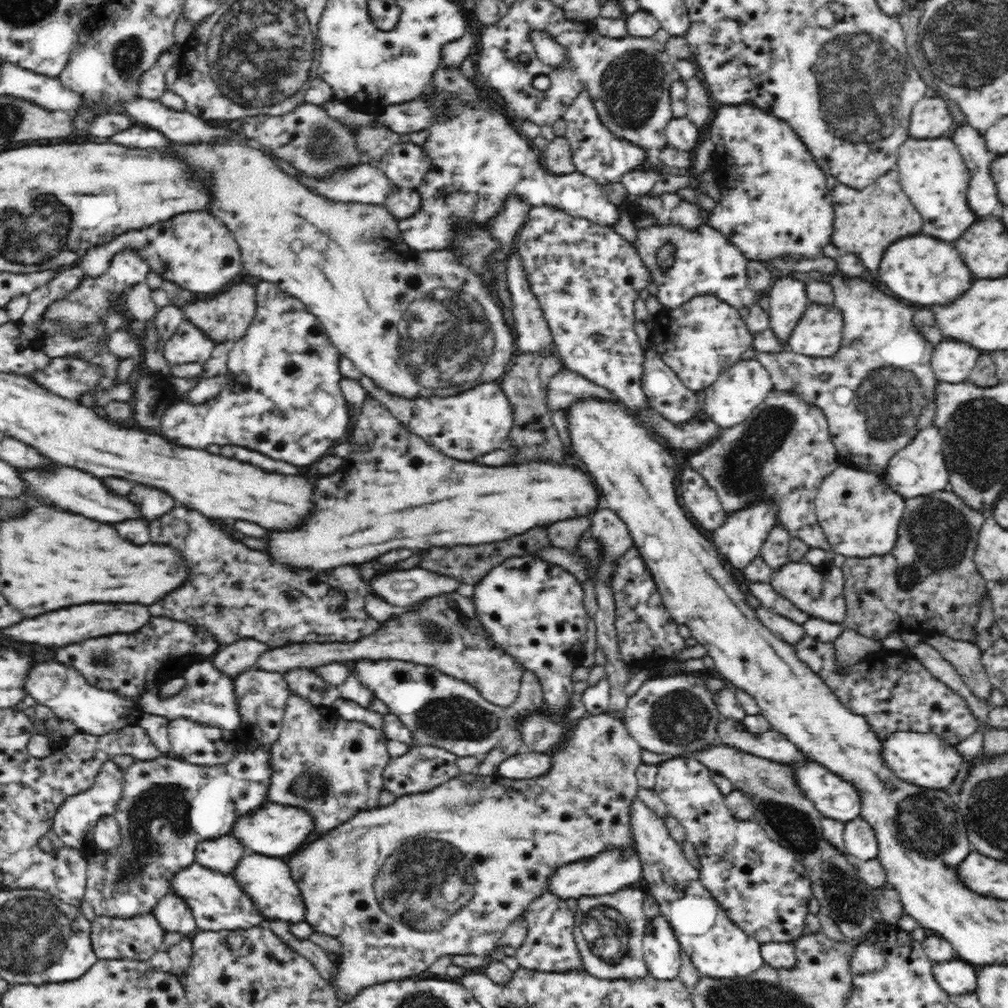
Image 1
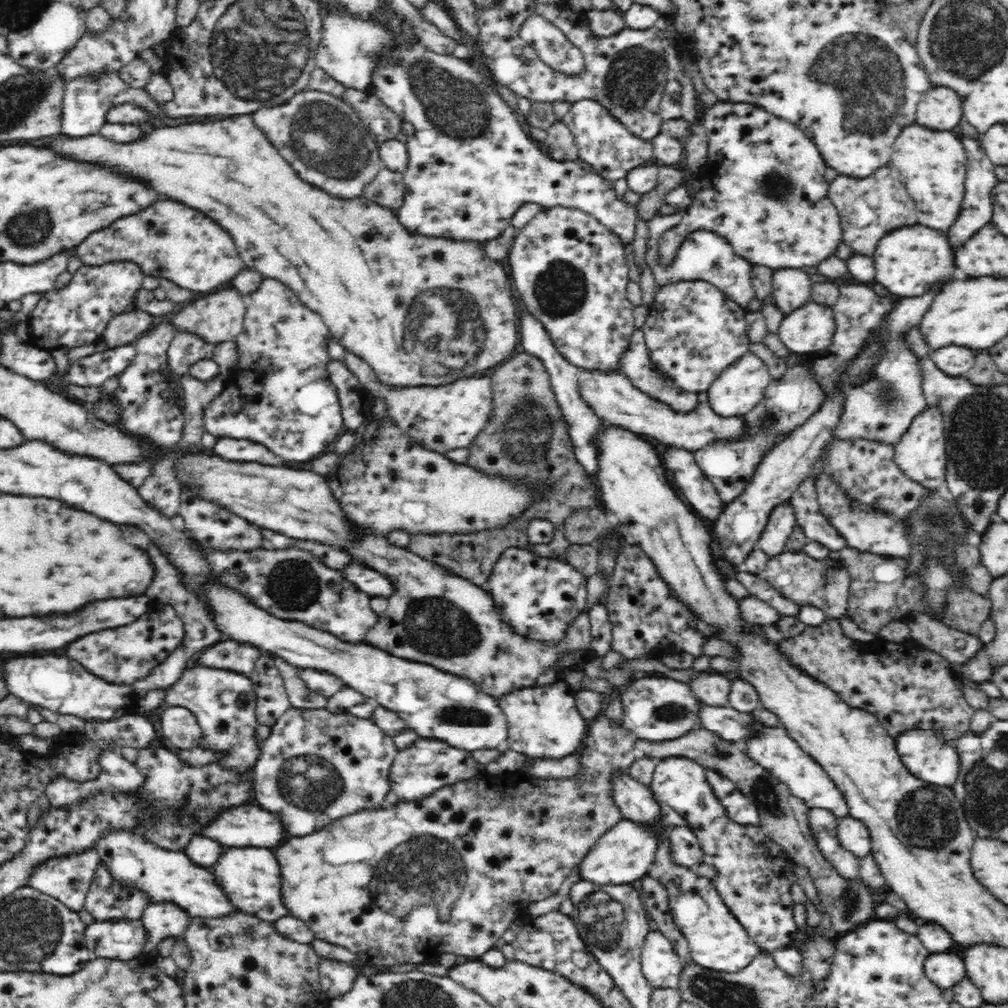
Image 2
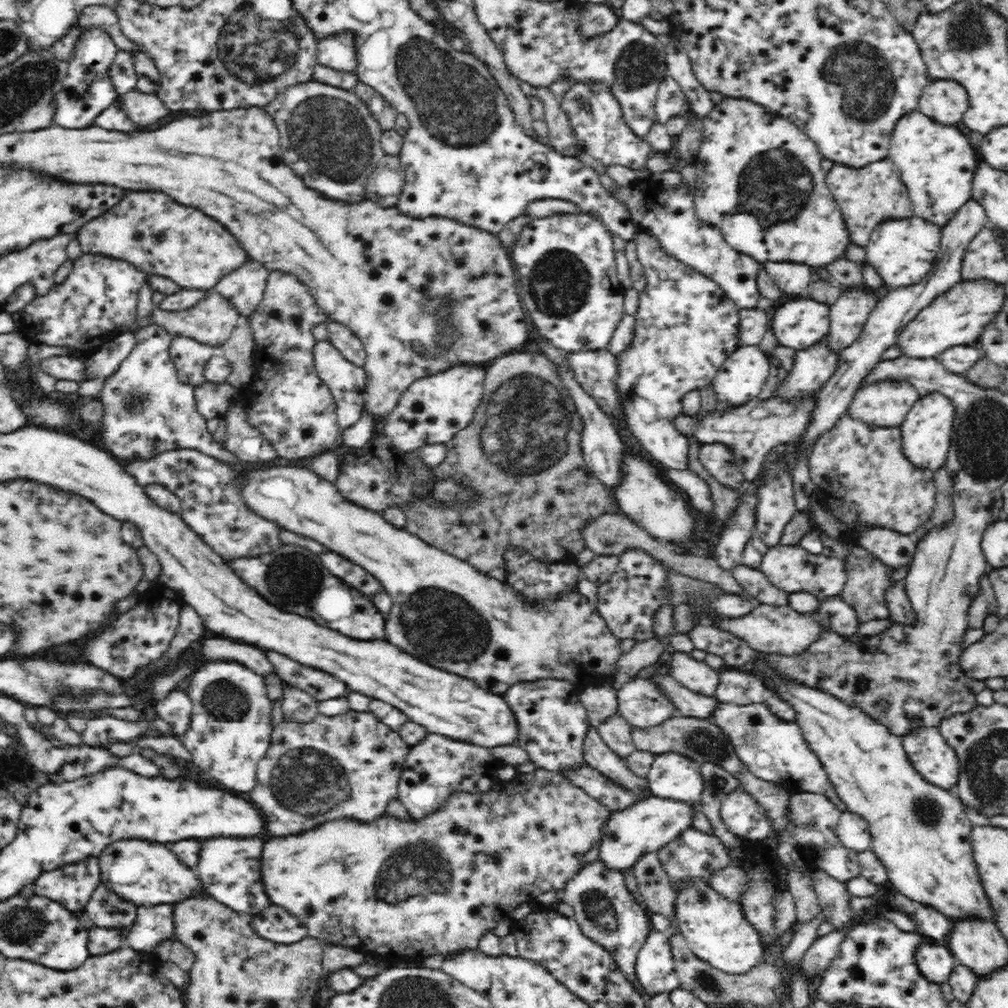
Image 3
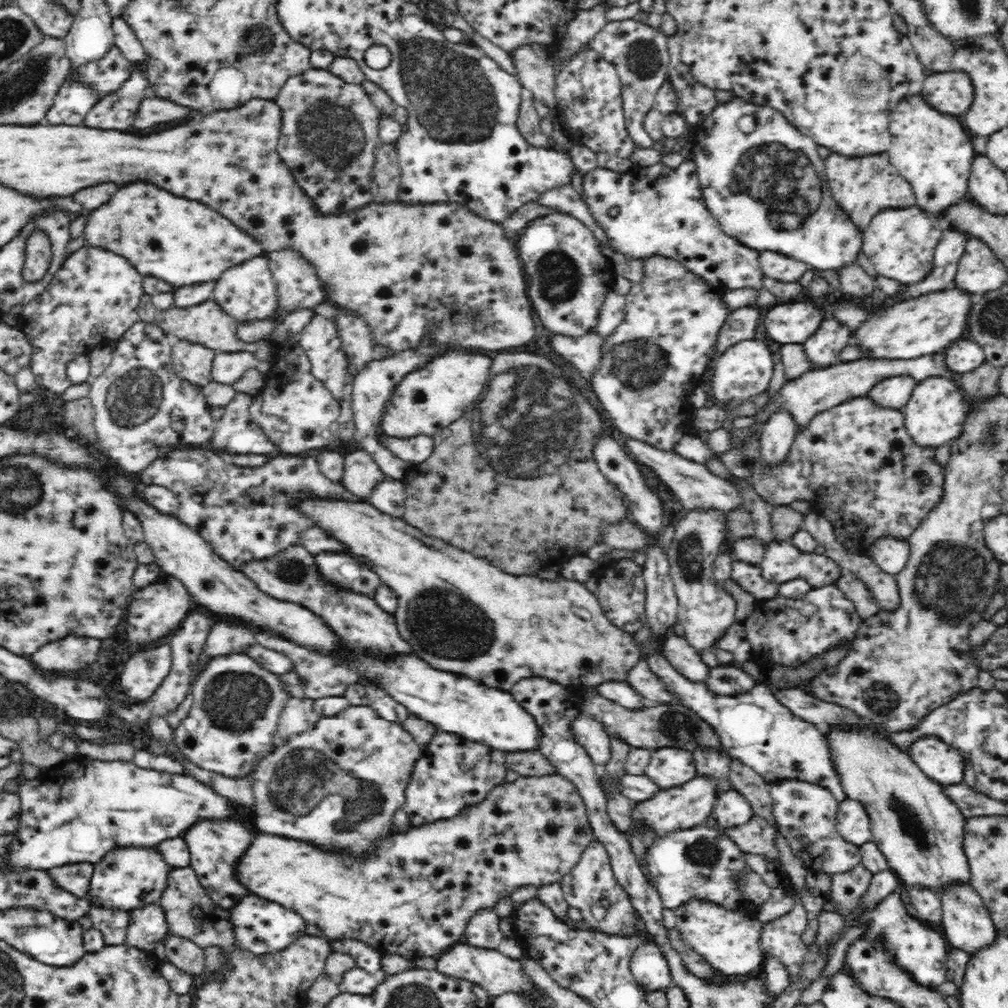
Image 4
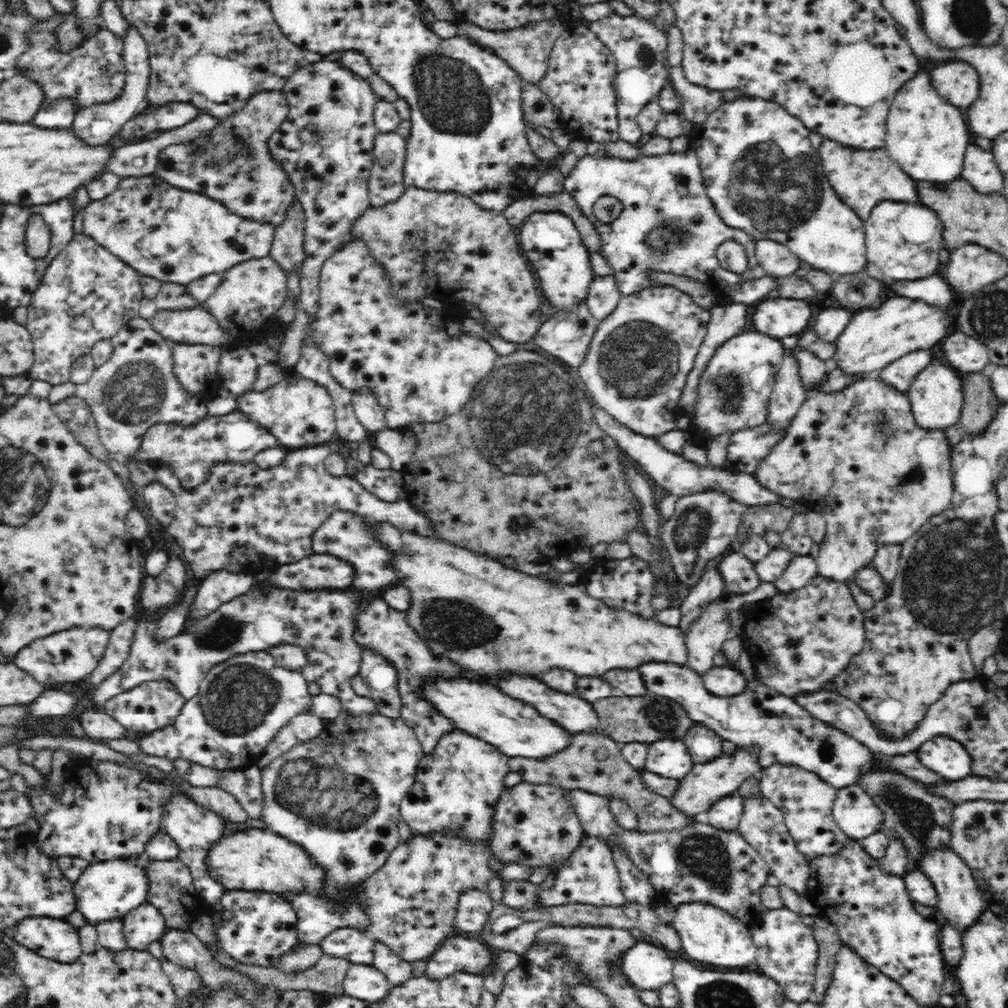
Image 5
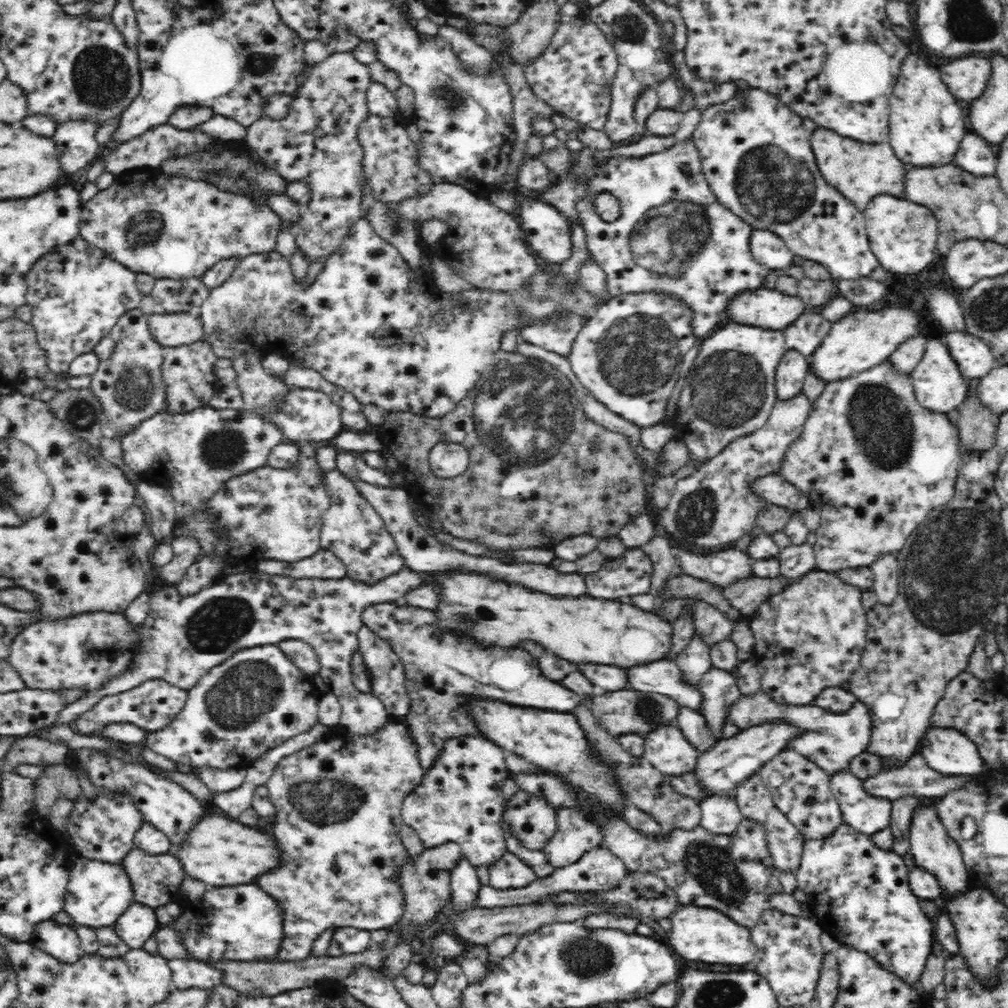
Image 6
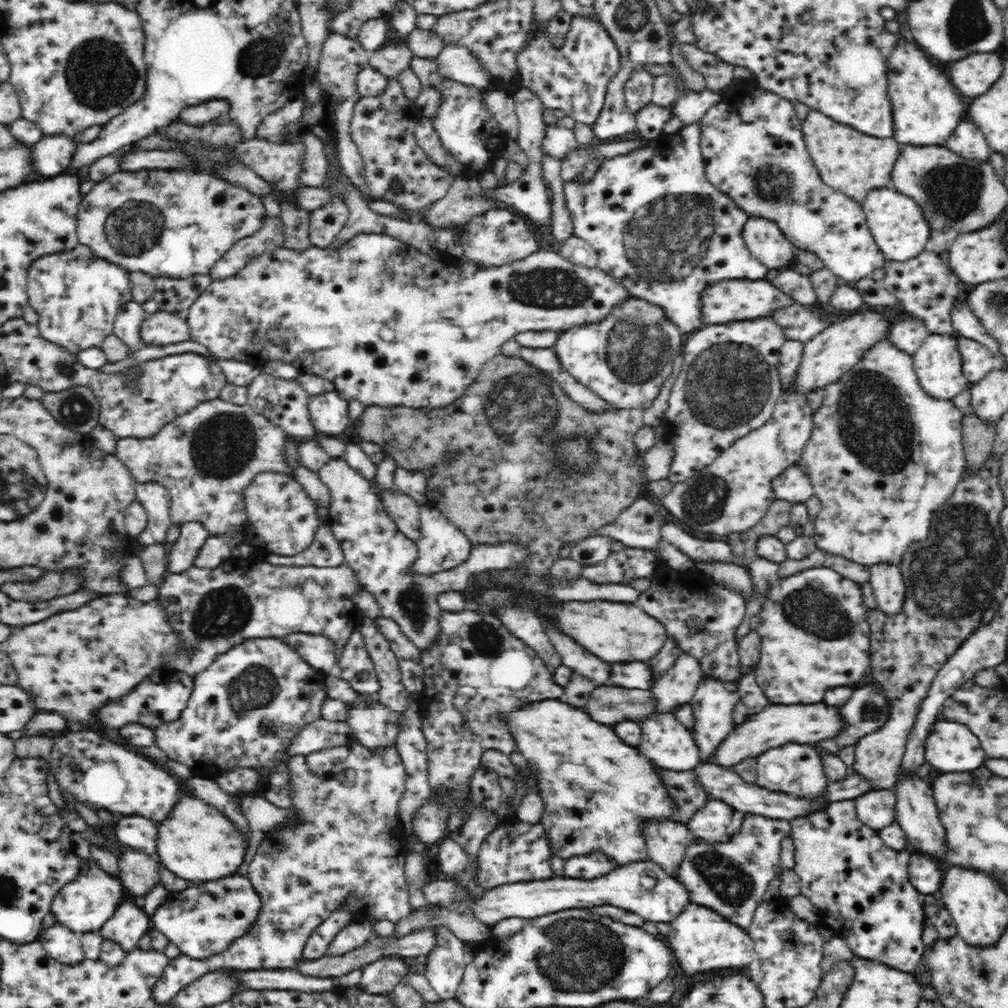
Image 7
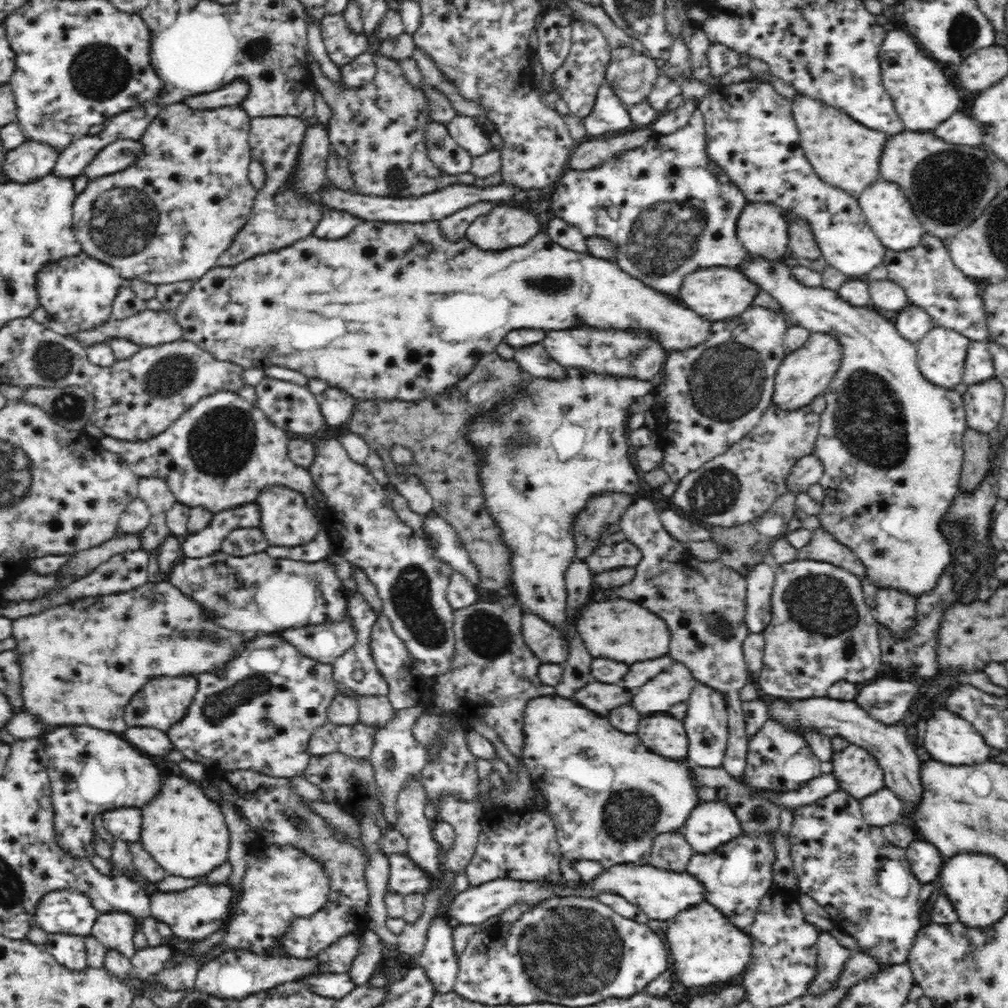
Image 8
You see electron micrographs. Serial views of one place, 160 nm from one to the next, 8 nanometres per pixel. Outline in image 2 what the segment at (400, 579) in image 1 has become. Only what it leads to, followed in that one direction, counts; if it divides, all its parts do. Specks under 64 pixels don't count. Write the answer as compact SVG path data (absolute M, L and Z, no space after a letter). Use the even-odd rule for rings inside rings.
M346 564L342 570L342 576L346 580L350 580L358 591L373 596L383 596L388 598L392 592L388 580L384 576L380 576L378 572L358 566L358 564Z

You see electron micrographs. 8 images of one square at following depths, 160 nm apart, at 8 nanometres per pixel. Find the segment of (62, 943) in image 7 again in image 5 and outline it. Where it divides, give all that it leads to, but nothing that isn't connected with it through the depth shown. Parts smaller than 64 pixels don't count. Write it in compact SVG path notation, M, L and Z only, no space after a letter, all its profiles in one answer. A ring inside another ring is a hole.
M25 919L6 934L40 956L70 964L80 958L83 950L79 934L65 919Z

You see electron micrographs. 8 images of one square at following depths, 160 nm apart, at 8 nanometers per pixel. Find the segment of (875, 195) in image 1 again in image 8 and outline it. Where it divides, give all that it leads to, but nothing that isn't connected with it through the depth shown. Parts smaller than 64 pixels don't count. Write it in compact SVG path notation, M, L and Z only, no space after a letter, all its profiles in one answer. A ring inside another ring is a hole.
M799 91L790 98L790 103L799 132L799 146L818 179L842 189L856 199L869 184L881 179L878 159L888 138L886 133L868 128L844 110L826 104L817 97L804 96Z

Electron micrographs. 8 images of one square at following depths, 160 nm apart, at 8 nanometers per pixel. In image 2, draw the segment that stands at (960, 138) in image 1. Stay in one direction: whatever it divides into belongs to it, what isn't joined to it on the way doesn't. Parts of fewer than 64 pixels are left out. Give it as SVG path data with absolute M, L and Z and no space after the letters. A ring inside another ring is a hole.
M964 138L964 148L966 148L967 154L967 176L965 181L965 196L961 206L960 214L958 218L950 226L948 230L948 244L952 246L952 252L956 252L958 248L962 248L964 242L968 242L976 232L984 228L986 224L991 222L992 218L992 205L989 192L994 184L997 183L997 177L995 176L995 164L986 156L983 151L982 145L979 140L970 140L970 138Z

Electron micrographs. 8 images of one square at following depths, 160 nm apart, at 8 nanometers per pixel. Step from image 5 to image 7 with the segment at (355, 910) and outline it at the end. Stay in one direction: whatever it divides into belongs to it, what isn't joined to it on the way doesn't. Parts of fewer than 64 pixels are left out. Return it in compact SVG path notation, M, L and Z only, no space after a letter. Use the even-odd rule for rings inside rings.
M356 744L313 752L312 754L296 755L290 760L289 773L291 776L292 785L294 785L294 795L292 796L292 805L296 805L302 813L302 819L293 820L286 823L284 828L272 832L268 838L260 842L255 856L248 864L248 875L254 890L258 893L259 898L259 911L257 916L251 922L250 926L242 933L237 939L232 940L221 951L211 954L206 958L193 959L190 956L180 953L175 957L169 959L168 966L164 968L160 978L155 980L152 985L152 998L151 1005L168 1005L178 994L186 988L191 982L198 980L200 976L207 972L226 967L242 969L244 971L258 970L258 969L290 969L293 964L303 958L302 947L305 945L306 939L310 936L311 932L323 921L330 916L330 913L343 901L343 898L348 892L356 892L360 896L360 904L358 909L366 908L369 920L390 920L390 922L397 923L399 920L405 919L406 916L411 915L411 908L409 905L409 885L407 877L405 876L405 852L404 842L398 841L395 837L401 829L398 818L398 800L405 792L404 779L406 776L406 769L402 764L401 758L397 753L396 748L388 748L388 750L380 750L380 752L370 752L364 745Z

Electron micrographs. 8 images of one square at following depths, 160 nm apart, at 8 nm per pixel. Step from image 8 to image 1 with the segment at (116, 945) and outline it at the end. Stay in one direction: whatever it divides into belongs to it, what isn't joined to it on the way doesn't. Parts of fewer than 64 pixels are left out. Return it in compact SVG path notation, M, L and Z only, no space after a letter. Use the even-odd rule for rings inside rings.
M171 891L159 900L151 915L166 933L178 932L187 935L198 929L187 904Z

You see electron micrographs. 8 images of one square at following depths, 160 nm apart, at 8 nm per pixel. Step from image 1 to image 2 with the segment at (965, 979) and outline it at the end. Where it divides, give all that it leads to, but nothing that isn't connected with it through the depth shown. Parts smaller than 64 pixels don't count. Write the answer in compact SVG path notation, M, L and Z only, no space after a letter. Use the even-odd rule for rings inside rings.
M956 950L928 953L924 959L925 975L938 987L952 988L966 971L963 960Z

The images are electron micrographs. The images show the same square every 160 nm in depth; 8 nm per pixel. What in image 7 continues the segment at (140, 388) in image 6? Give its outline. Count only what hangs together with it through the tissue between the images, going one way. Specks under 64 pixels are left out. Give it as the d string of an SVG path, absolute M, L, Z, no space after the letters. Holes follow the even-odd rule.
M132 299L120 305L114 320L114 334L130 345L130 353L134 352L142 342L139 337L139 328L148 316L150 314L144 311L141 303Z

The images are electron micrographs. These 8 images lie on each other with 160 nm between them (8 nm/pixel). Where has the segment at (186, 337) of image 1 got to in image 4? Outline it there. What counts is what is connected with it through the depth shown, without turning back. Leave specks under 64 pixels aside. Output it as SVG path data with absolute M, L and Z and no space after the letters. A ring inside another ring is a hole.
M179 340L171 350L173 370L182 379L204 387L213 381L211 374L215 354L211 348L201 344Z

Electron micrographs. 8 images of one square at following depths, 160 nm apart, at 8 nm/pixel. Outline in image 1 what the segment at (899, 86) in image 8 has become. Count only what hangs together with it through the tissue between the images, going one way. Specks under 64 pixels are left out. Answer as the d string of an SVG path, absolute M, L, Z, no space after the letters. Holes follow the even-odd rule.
M950 135L948 138L944 136L925 139L909 136L898 147L896 166L902 190L910 196L912 204L922 216L924 234L952 242L974 222L975 216L968 210L966 196L970 173Z

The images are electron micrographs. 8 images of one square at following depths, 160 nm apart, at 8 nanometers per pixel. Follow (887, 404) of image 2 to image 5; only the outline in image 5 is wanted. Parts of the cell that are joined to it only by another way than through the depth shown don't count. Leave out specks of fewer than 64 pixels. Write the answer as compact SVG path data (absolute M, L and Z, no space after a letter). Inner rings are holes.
M918 349L903 354L875 374L882 377L886 383L890 383L906 392L916 375L923 368L926 368L926 365L930 364L931 360L932 352L930 352L930 349Z

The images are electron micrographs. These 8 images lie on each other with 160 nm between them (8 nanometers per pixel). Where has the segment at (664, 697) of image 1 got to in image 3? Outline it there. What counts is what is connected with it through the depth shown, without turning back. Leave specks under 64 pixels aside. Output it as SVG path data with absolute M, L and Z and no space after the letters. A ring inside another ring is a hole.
M632 678L615 691L619 715L630 725L655 725L676 714L673 704L657 691L651 680Z

